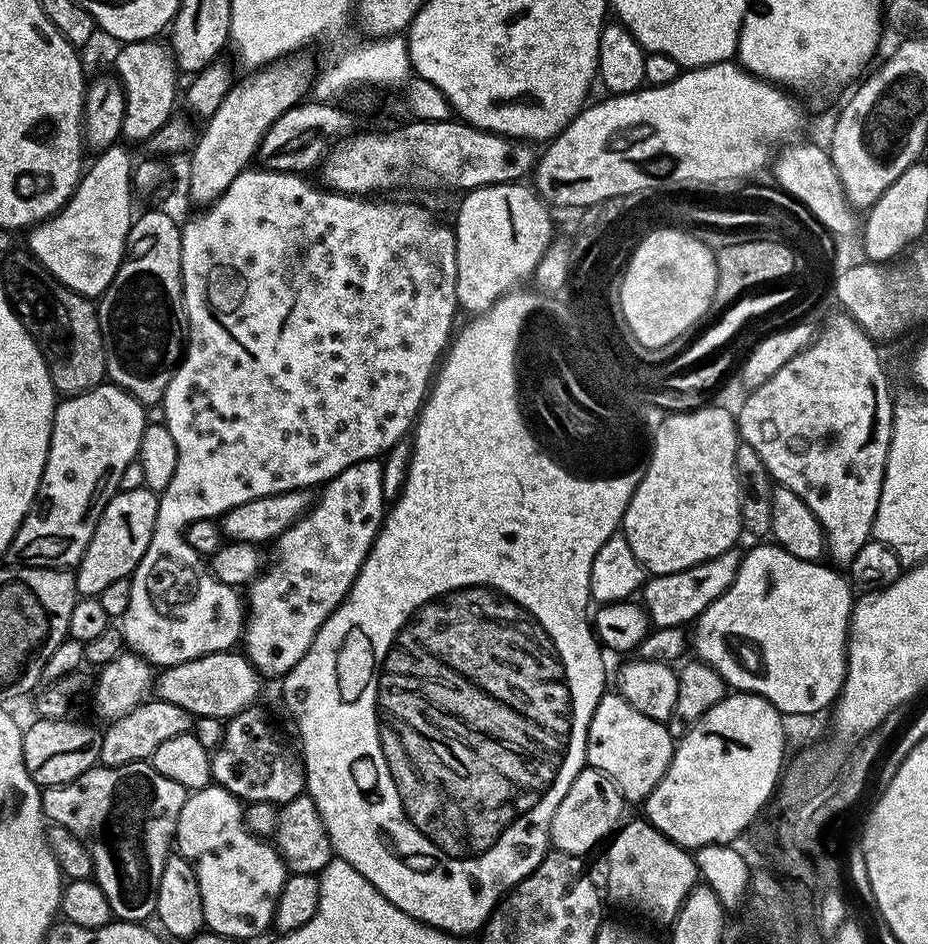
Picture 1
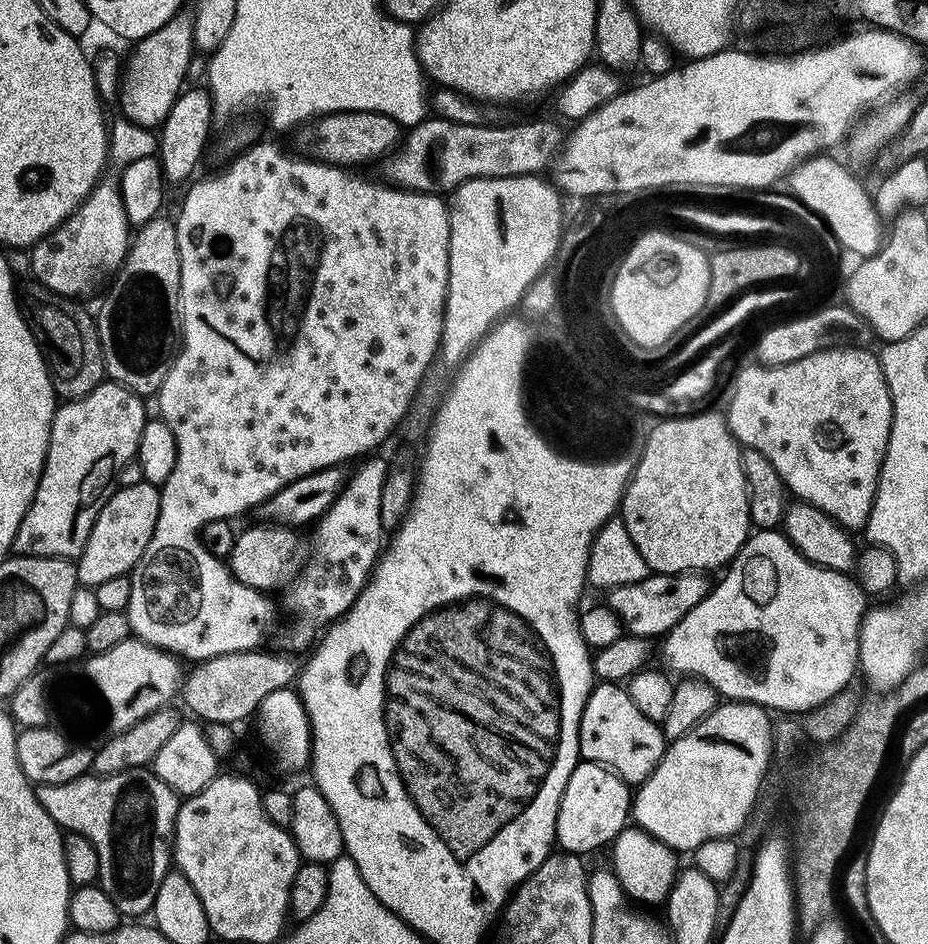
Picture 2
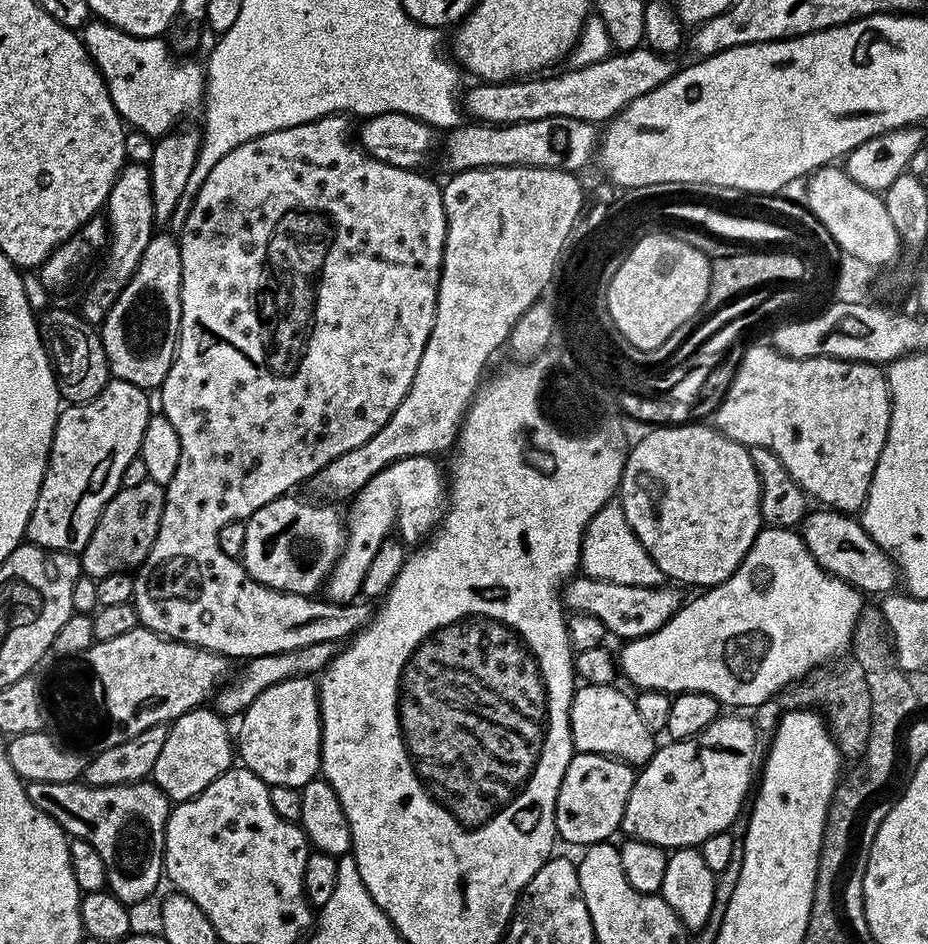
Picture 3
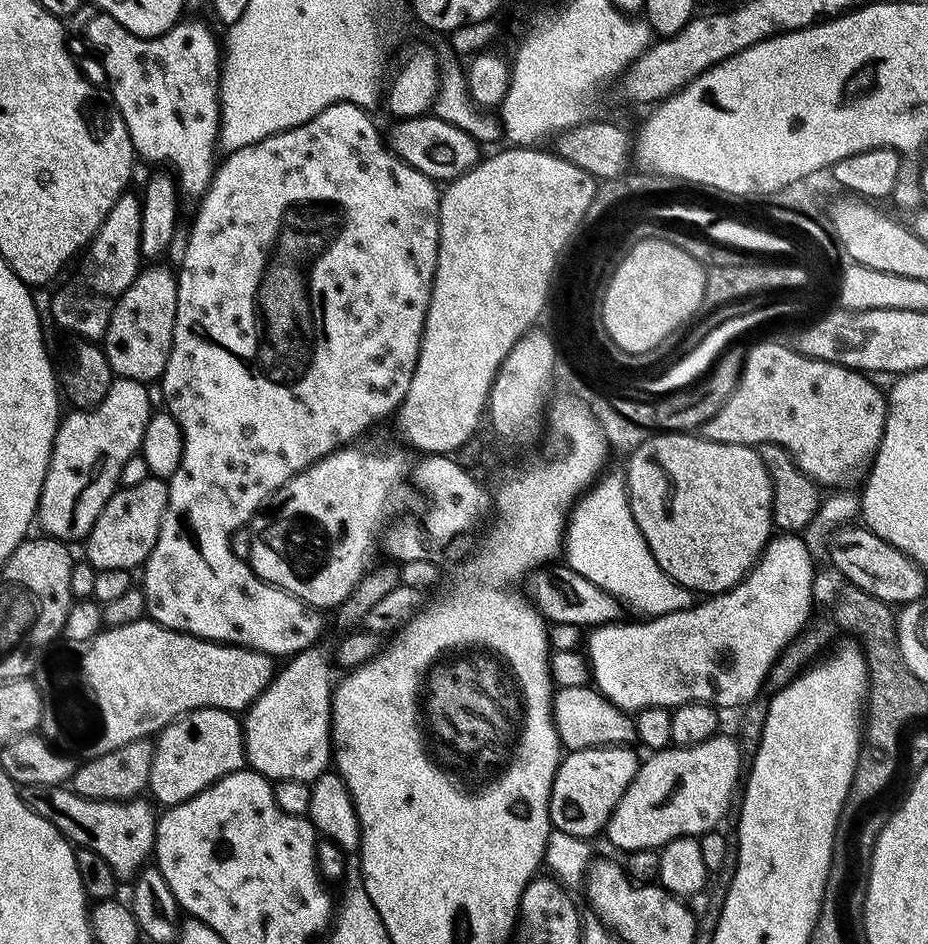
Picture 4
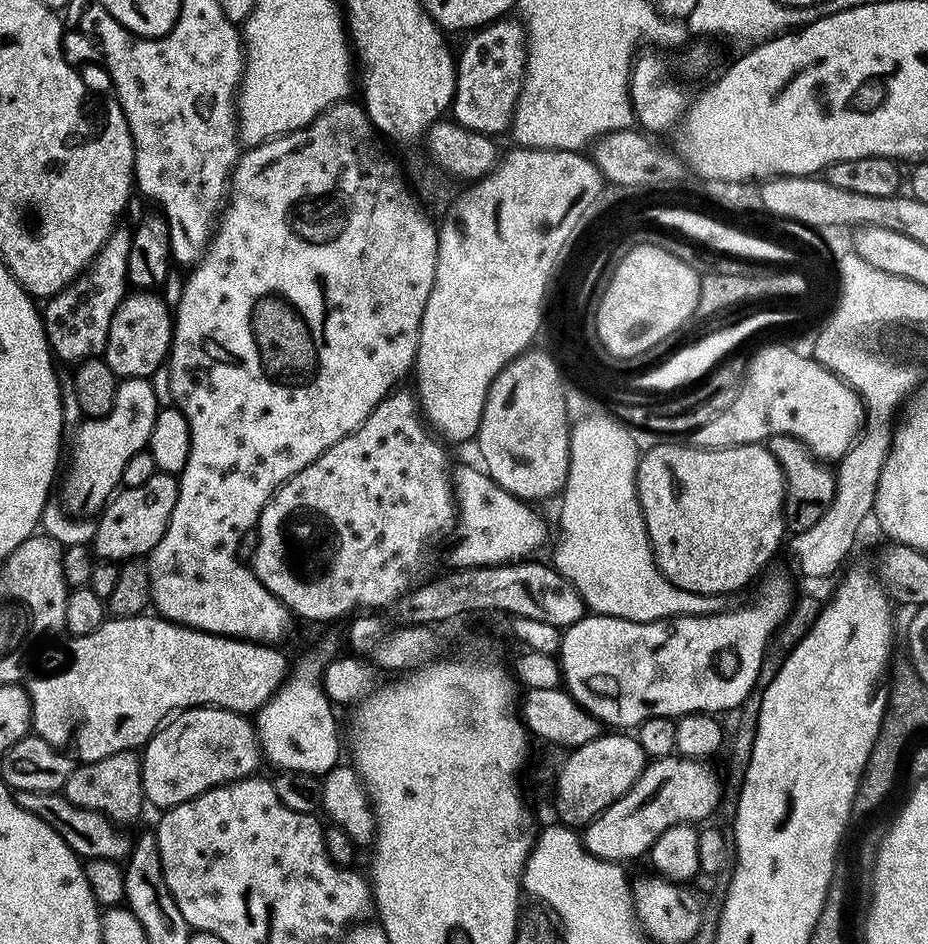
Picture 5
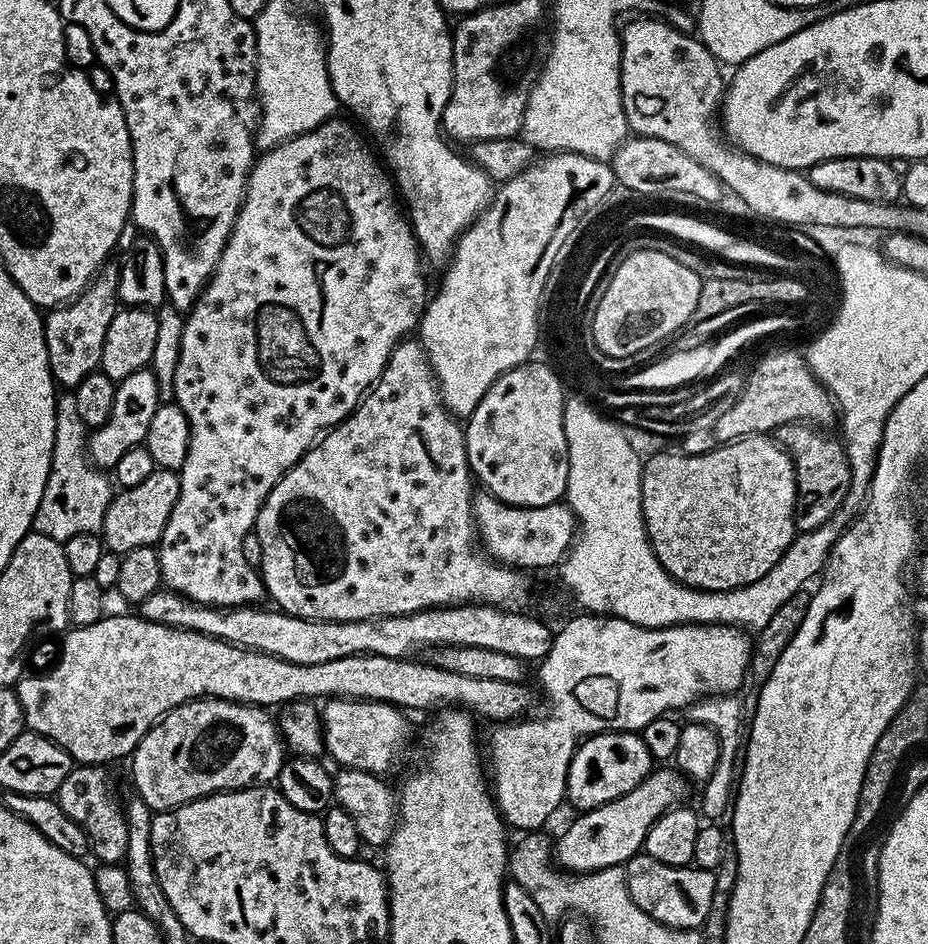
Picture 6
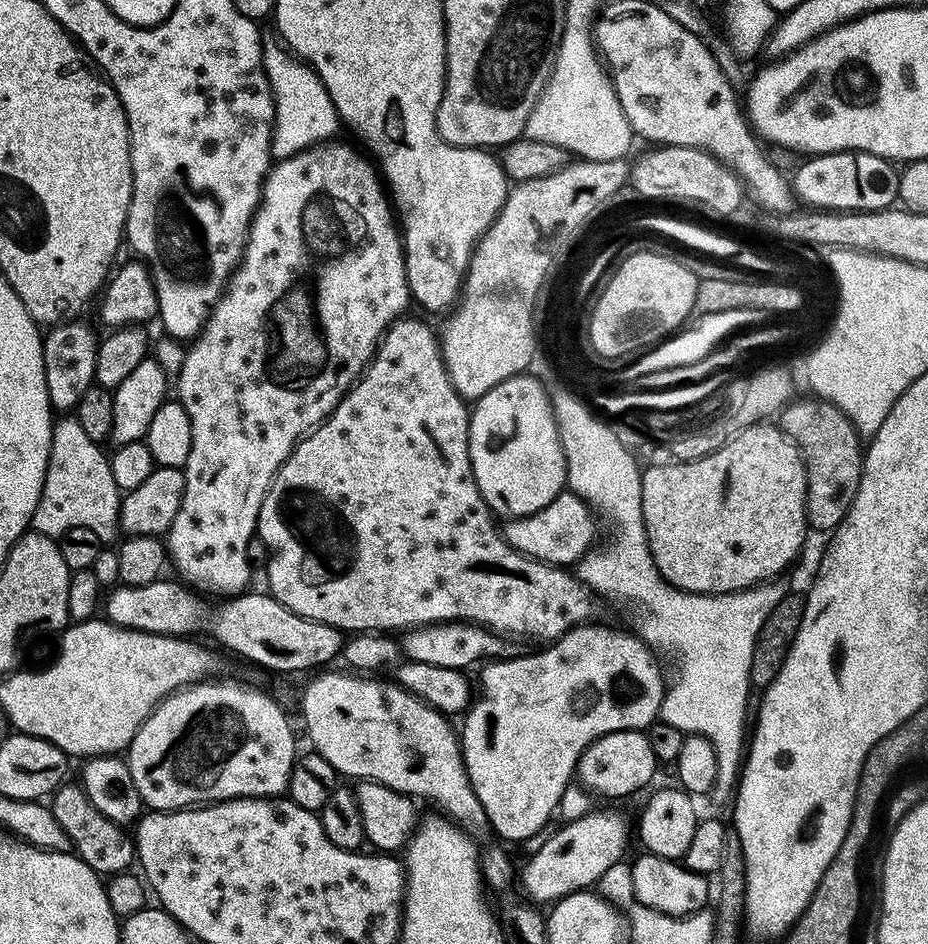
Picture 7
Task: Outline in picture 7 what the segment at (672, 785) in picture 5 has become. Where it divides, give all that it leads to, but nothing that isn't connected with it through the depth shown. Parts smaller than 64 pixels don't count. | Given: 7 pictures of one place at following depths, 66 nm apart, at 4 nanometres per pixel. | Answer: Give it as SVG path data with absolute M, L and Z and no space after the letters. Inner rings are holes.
M592 812L589 816L580 816L562 825L557 832L551 832L544 836L542 846L527 857L529 860L525 862L524 869L518 872L518 884L520 880L525 894L529 896L525 897L537 905L544 906L547 900L562 900L599 885L602 874L606 874L610 866L625 859L624 847L628 844L628 832L623 822L608 812Z

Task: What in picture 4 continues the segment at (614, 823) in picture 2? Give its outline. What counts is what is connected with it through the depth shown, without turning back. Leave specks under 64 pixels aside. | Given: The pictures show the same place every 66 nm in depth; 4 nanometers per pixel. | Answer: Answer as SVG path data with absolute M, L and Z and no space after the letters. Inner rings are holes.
M602 744L599 748L577 748L561 759L556 767L548 803L548 813L555 831L577 836L579 840L591 841L592 836L598 835L599 832L601 835L607 829L610 814L614 814L622 794L626 794L630 782L634 782L640 769L642 760L641 757L636 757L634 749L635 747L623 744Z

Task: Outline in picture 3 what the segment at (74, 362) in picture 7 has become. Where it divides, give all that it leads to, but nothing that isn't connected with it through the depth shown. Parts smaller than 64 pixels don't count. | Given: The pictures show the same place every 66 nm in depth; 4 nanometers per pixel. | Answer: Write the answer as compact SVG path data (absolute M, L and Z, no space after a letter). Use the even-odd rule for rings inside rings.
M125 163L108 195L106 221L109 237L106 251L103 253L104 265L101 266L100 273L93 278L78 310L79 315L93 326L99 325L108 315L108 311L120 296L120 291L128 285L130 278L138 270L142 253L146 251L150 238L158 228L154 218L154 194L147 163Z

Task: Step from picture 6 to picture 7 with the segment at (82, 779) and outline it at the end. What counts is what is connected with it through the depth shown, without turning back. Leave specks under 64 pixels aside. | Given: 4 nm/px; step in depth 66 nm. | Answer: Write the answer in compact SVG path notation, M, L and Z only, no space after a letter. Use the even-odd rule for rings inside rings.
M65 782L52 793L50 807L54 818L58 818L58 826L66 830L69 845L74 849L75 855L89 864L95 872L105 877L115 876L118 872L129 871L136 860L136 845L133 837L128 836L123 827L115 824L106 814L102 814L90 802L79 783Z

